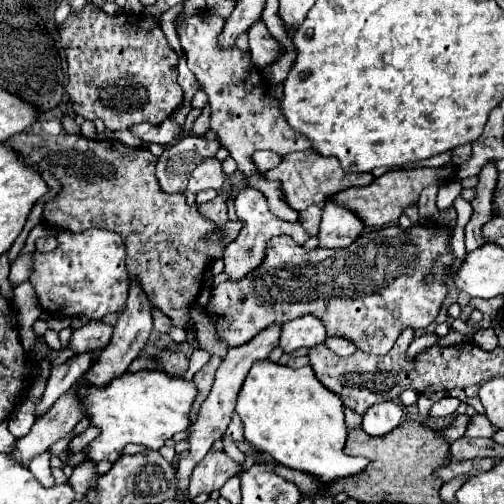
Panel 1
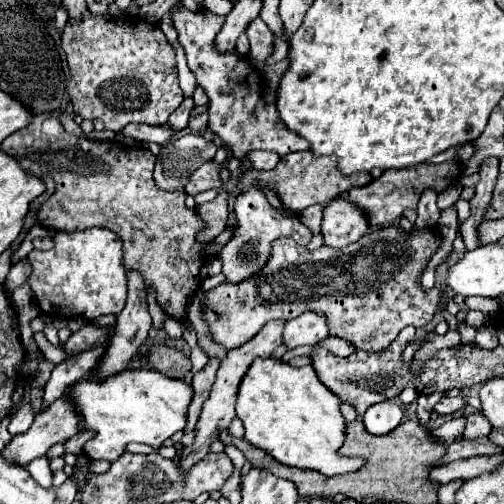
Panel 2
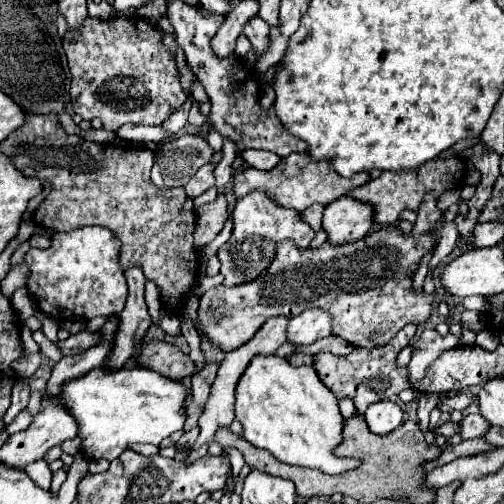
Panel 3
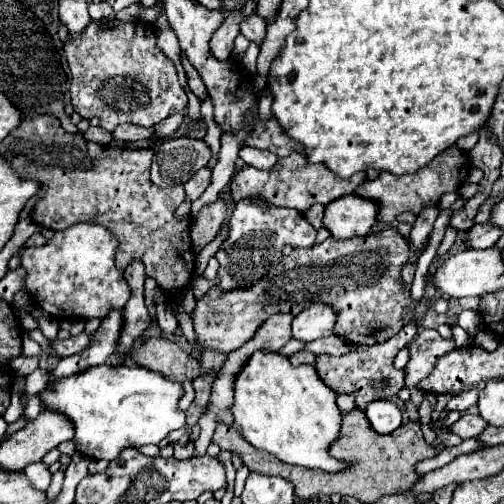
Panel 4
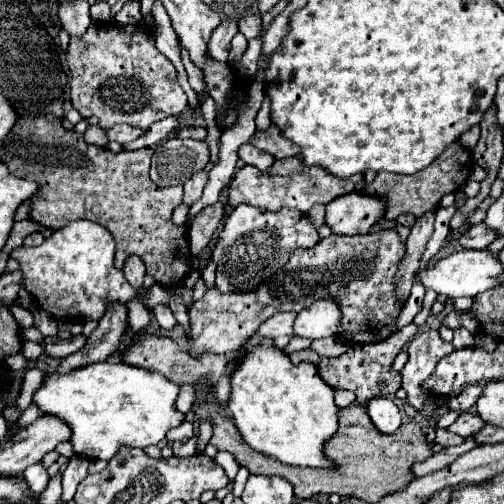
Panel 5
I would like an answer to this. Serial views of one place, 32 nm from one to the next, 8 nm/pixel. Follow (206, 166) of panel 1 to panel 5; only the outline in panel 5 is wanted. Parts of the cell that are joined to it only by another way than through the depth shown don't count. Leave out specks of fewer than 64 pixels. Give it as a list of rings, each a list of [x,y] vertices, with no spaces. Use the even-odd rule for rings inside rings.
[[[196,172],[186,184],[184,184],[184,198],[182,198],[182,204],[190,206],[194,202],[198,202],[202,198],[202,188],[206,184],[206,178],[208,178],[208,172]]]

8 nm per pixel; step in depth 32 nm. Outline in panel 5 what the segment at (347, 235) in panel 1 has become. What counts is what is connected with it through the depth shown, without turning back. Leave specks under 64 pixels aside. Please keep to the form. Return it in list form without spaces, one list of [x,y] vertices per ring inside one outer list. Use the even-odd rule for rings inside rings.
[[[360,192],[344,194],[326,208],[326,222],[332,232],[338,234],[368,234],[370,228],[384,218],[384,200],[376,200],[376,196],[360,196]]]

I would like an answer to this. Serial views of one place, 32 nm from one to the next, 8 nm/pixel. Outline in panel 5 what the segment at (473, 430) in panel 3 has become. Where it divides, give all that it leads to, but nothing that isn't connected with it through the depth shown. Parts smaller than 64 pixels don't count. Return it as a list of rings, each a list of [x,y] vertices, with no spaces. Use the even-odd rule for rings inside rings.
[[[462,412],[462,414],[456,418],[456,422],[448,426],[448,430],[454,432],[454,434],[460,434],[460,436],[472,436],[472,434],[476,434],[482,426],[484,426],[484,420],[480,420],[478,414]]]

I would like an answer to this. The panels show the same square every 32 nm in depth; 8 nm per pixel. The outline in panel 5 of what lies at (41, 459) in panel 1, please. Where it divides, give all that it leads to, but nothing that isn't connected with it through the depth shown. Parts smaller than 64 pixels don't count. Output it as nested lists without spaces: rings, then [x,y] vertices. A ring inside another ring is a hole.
[[[36,464],[36,466],[32,466],[32,468],[26,468],[22,476],[24,476],[28,488],[30,488],[32,492],[36,492],[36,494],[40,494],[40,492],[46,488],[48,480],[50,480],[48,472],[46,472],[40,464]]]

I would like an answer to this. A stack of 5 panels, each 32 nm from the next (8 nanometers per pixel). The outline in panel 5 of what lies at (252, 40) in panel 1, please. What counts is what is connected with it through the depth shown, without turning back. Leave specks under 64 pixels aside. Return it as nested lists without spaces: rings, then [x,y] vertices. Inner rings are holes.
[[[246,14],[238,16],[239,31],[246,37],[247,40],[258,36],[261,30],[262,19],[260,16]]]

